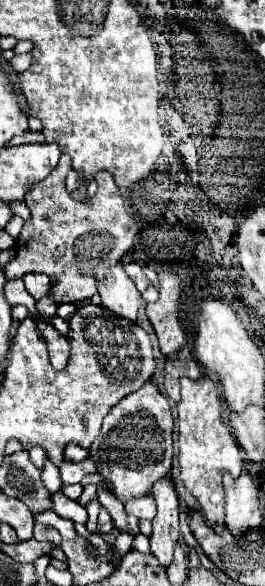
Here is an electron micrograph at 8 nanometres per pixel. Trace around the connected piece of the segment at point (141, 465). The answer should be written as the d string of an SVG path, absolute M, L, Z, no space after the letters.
M153 380L111 408L89 452L97 464L97 472L113 484L113 494L121 502L149 496L153 484L169 474L173 458L173 414L169 400L159 392Z

